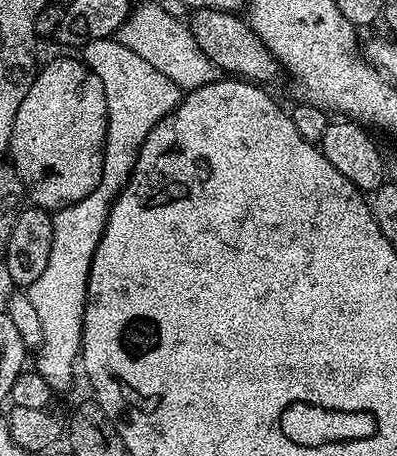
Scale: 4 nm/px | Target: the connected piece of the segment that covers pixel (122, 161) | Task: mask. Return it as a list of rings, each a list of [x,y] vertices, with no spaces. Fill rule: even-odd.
[[[117,38],[87,43],[81,48],[80,58],[92,73],[100,77],[100,85],[104,85],[106,144],[100,181],[88,197],[53,212],[52,253],[48,253],[48,269],[44,269],[44,273],[40,273],[38,280],[28,288],[32,305],[40,317],[40,329],[44,329],[42,343],[36,349],[36,370],[47,376],[50,386],[55,389],[70,387],[74,383],[74,367],[76,371],[82,354],[88,273],[110,216],[110,204],[130,180],[148,133],[152,133],[159,121],[178,107],[183,97],[180,88],[168,81],[164,73],[148,65],[148,61],[132,53],[132,49],[118,42]]]

